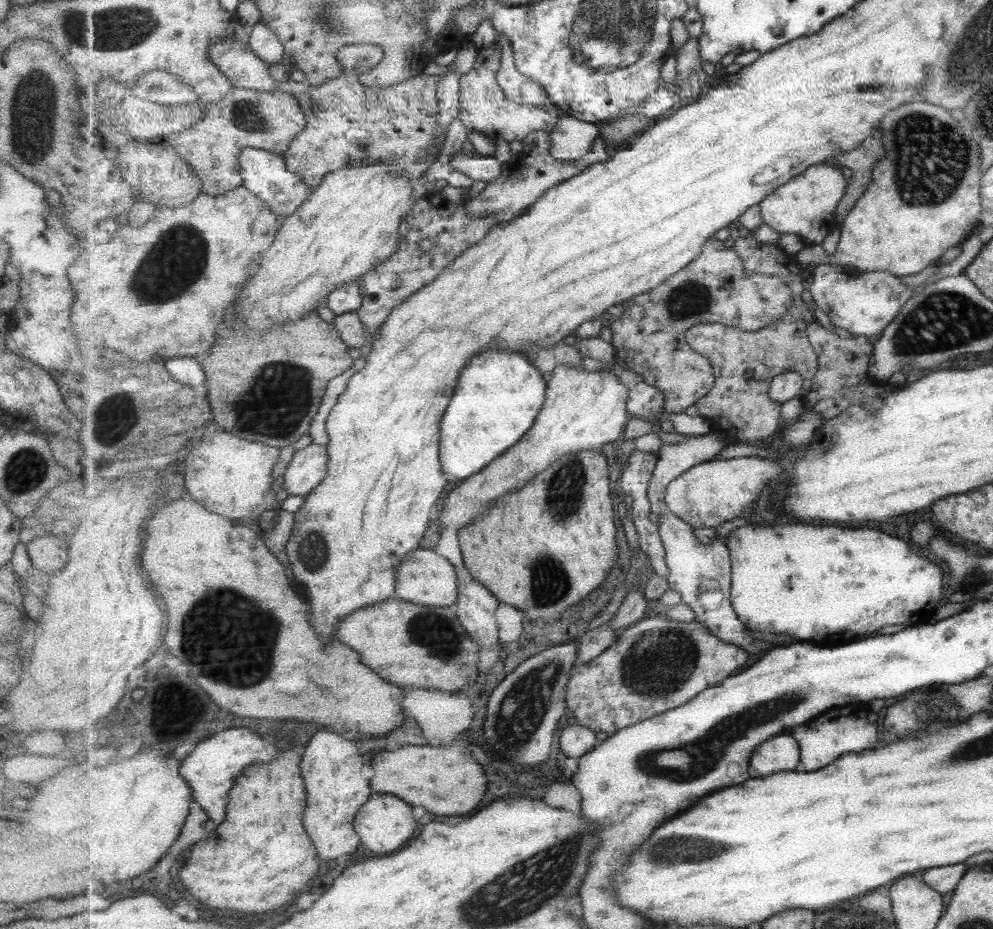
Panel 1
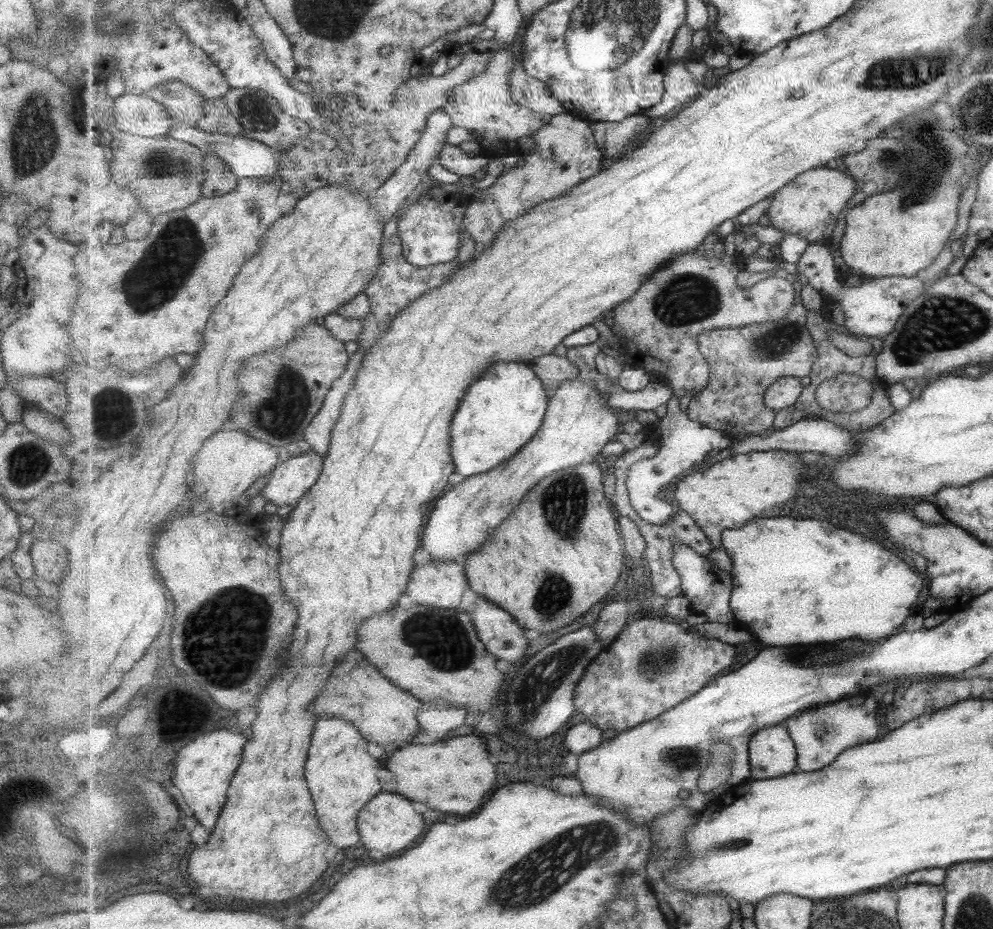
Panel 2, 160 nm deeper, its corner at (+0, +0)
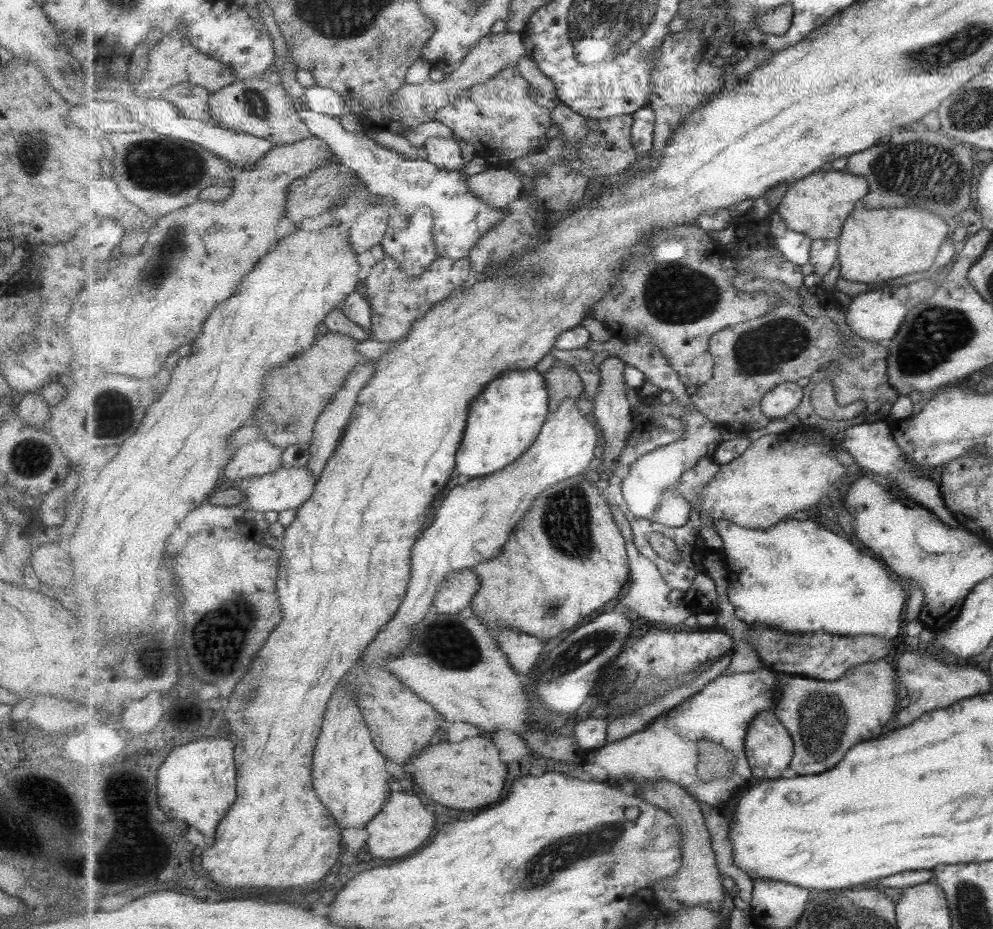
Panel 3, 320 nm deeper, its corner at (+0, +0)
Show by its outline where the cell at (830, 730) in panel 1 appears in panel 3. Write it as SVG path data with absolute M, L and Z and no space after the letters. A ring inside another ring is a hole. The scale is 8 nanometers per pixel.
M887 660L859 664L834 681L820 681L801 675L777 673L780 699L773 711L788 728L795 745L790 774L807 776L835 768L859 742L875 740L883 726L897 716L897 668Z

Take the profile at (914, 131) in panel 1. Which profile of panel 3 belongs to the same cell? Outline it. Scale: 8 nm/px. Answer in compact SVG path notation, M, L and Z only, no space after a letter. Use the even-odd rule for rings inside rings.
M860 205L845 221L842 235L838 238L840 243L839 263L840 276L848 283L864 282L867 284L879 284L891 278L925 272L934 263L937 250L941 242L946 240L947 226L933 214L923 212L920 208L903 208L889 210L889 216L885 216L885 208L870 211L869 208Z

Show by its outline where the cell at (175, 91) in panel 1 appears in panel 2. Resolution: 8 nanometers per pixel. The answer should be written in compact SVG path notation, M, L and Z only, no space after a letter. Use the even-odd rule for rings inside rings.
M166 82L154 88L149 96L163 103L170 114L187 124L196 126L206 115L207 99L196 89L181 82Z

